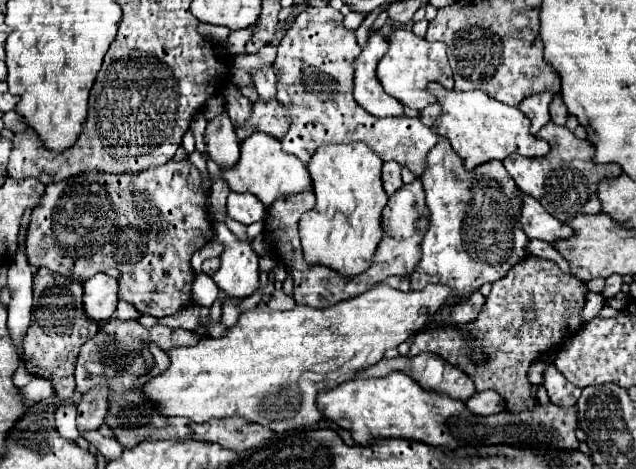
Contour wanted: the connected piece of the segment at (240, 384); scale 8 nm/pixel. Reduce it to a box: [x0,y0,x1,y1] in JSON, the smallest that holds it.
[144,284,450,432]

